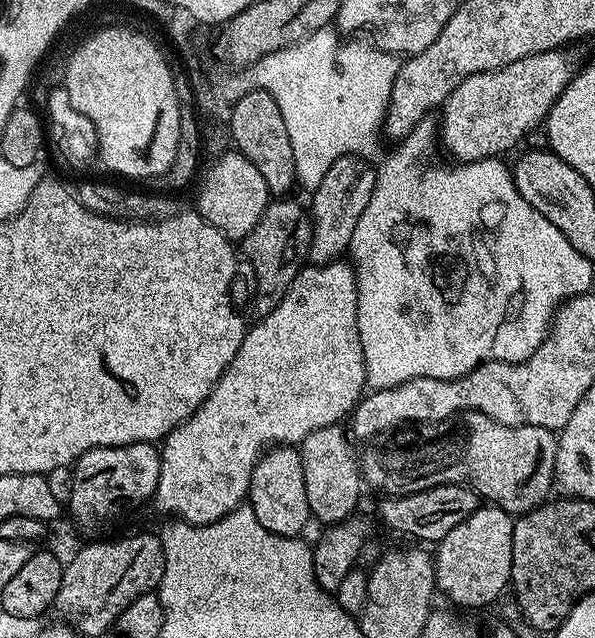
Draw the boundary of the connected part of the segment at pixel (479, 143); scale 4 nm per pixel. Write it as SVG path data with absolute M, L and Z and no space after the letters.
M562 49L530 54L500 70L469 76L453 88L441 107L443 146L456 163L499 158L506 150L522 143L538 124L546 123L547 113L557 96L577 73L577 65Z

